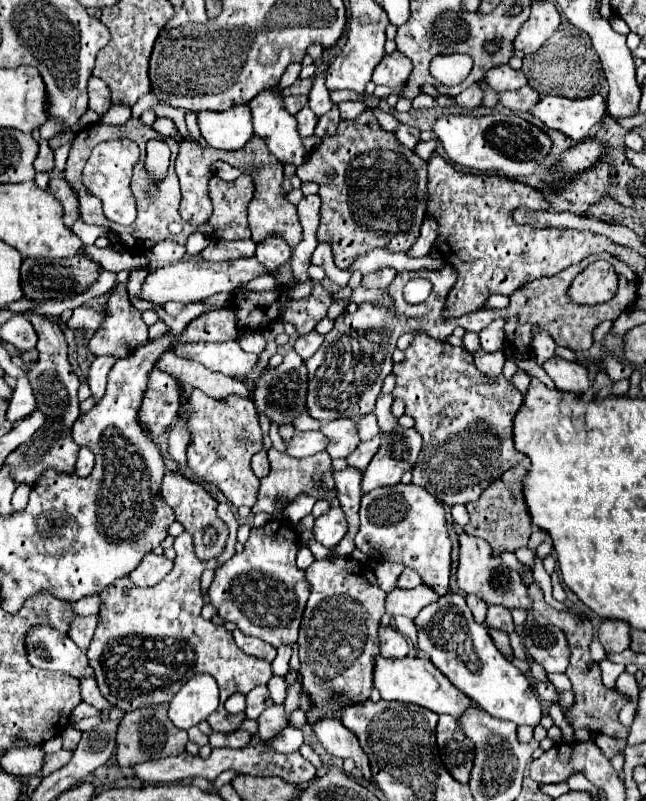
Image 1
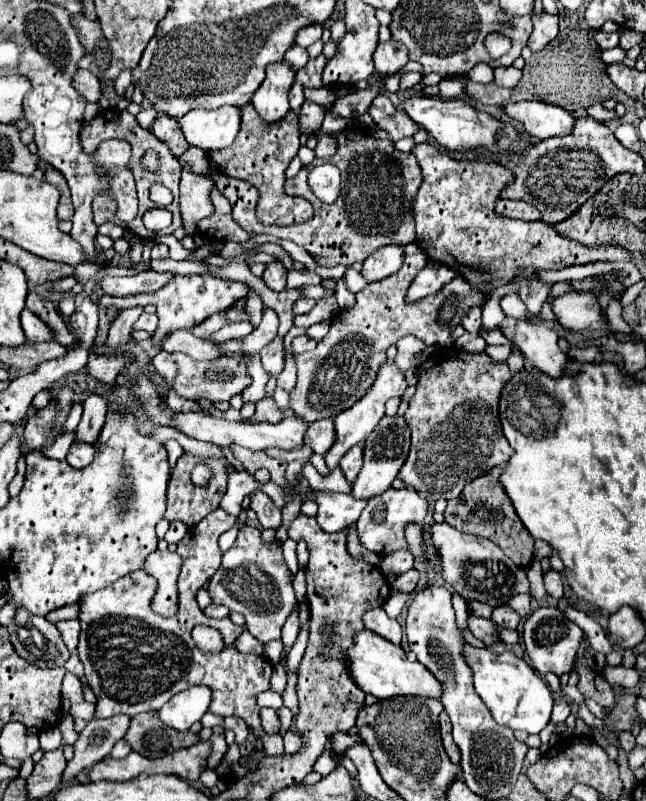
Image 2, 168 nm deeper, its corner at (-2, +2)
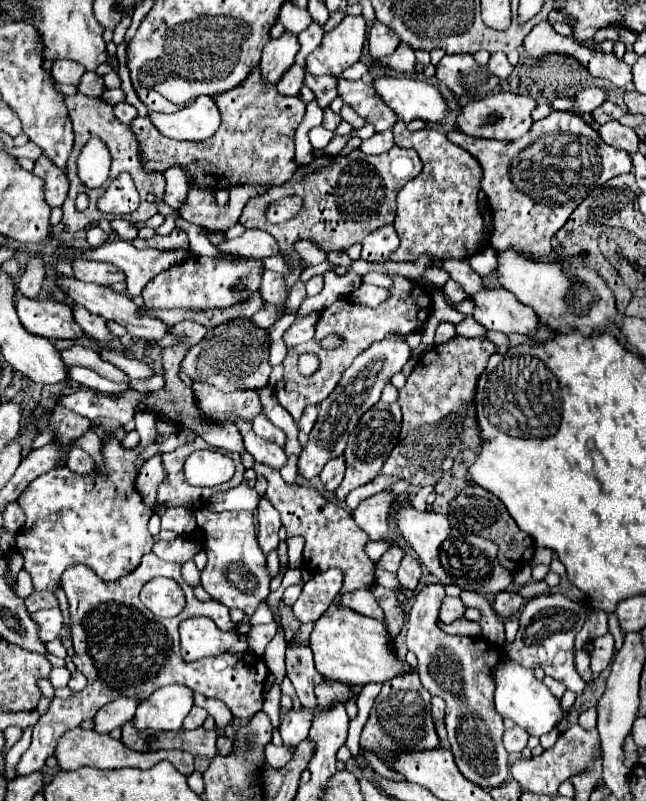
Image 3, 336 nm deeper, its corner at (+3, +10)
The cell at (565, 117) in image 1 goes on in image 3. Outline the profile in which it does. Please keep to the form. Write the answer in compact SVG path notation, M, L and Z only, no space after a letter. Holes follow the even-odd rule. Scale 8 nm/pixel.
M496 92L496 94L488 94L470 102L462 108L462 114L458 116L456 124L462 132L476 136L476 138L496 138L496 140L516 140L522 138L522 134L526 134L530 130L530 126L534 124L532 120L532 110L538 106L538 102L530 96L516 96L512 92Z

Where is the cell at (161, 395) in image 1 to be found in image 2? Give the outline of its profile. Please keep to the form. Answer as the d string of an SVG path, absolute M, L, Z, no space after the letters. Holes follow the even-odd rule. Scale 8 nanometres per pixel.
M159 352L153 356L153 366L159 376L165 380L165 384L175 384L175 392L183 398L197 400L197 398L207 398L211 402L219 400L231 400L235 394L243 394L243 390L251 384L251 376L245 370L249 356L237 358L237 356L223 356L213 362L197 362L185 354L169 354L169 352Z

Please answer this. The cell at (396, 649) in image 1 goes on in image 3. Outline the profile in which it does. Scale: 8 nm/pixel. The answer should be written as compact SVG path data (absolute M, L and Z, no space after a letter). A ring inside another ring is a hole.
M354 590L354 592L346 594L346 598L342 598L342 606L350 608L362 616L368 616L368 618L376 618L380 622L384 620L384 612L378 606L378 602L370 590Z

